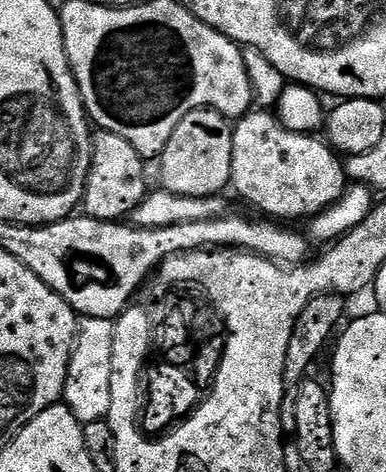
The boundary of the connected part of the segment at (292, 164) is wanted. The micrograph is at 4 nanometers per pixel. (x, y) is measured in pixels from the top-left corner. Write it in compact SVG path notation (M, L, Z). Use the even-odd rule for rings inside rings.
M250 112L245 117L236 119L233 126L231 176L229 177L232 189L237 189L237 194L243 201L258 206L262 210L260 211L262 215L273 220L285 220L281 218L308 220L314 218L319 212L331 208L345 195L346 163L328 141L318 138L312 133L291 132L273 112Z

